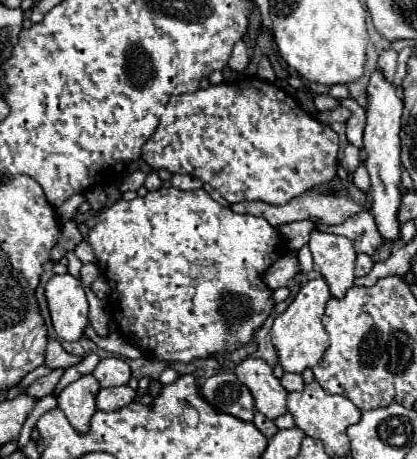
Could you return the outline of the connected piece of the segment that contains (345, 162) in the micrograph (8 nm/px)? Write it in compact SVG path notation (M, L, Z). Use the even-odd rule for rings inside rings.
M349 143L347 149L345 149L345 157L341 159L341 165L343 165L347 171L353 173L353 171L359 167L359 163L361 163L361 159L359 159L359 149Z

